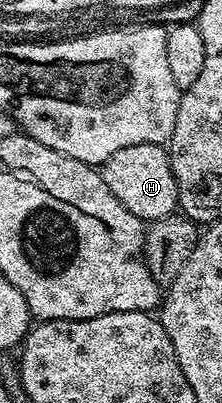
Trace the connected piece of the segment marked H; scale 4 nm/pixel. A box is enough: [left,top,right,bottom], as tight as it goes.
[98,143,180,223]

